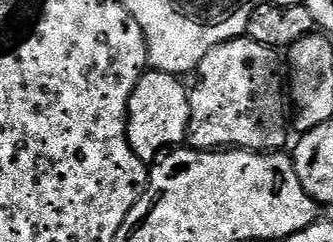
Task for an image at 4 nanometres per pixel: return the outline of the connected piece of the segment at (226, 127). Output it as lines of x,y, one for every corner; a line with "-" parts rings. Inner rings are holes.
250,38
218,44
205,54
197,69
198,76
199,81
189,92
191,109
186,143
190,147
208,150
246,148
252,152
278,152
288,147
289,80
285,75
284,57
276,49

